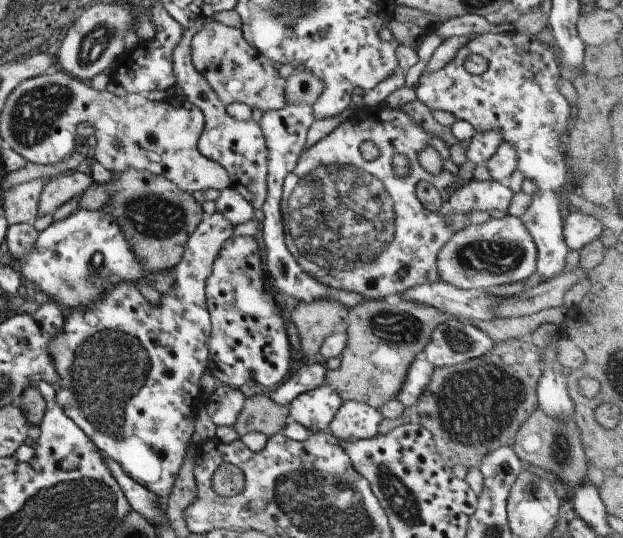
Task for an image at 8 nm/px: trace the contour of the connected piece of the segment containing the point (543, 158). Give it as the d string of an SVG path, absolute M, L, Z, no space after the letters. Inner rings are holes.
M514 31L512 34L478 34L470 38L441 70L430 74L423 71L414 87L417 98L431 110L448 111L458 120L468 121L477 132L485 133L489 129L499 129L503 133L503 141L509 141L515 147L517 169L526 178L532 178L538 186L537 192L532 194L531 206L519 218L535 241L537 271L547 280L562 273L566 256L570 251L565 244L563 223L558 210L560 198L563 196L562 190L572 185L565 154L566 127L571 105L557 89L560 76L556 55L550 43L541 42L536 35ZM477 56L482 56L488 61L487 70L481 74L472 73L467 69L467 63Z

